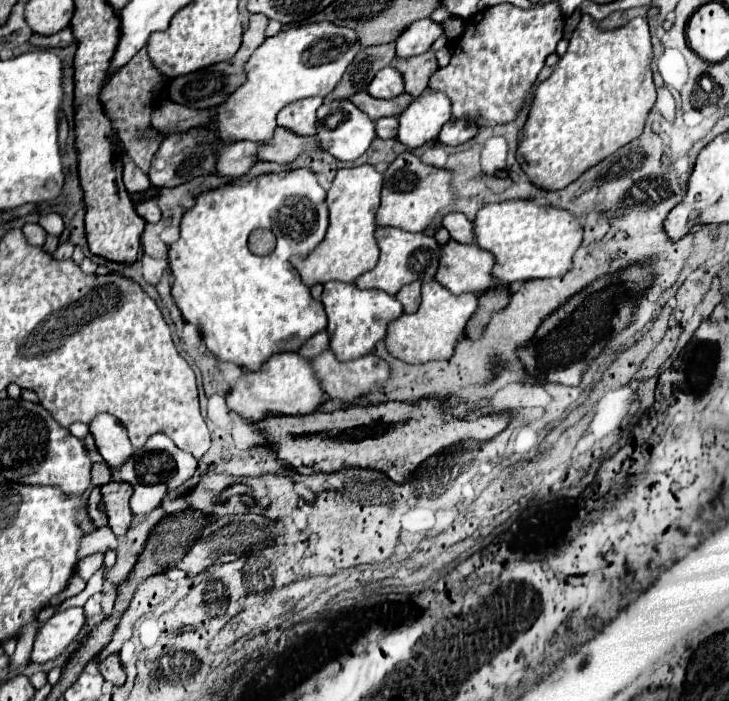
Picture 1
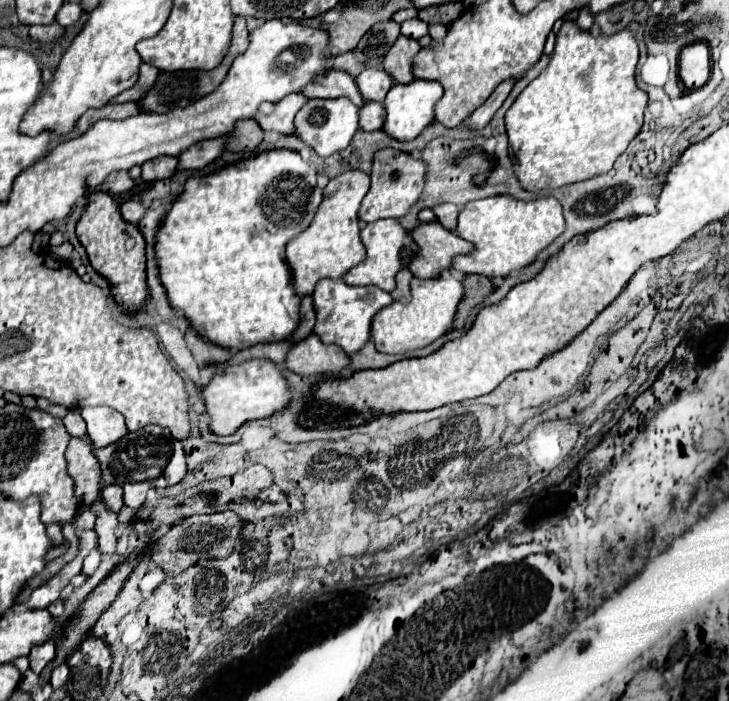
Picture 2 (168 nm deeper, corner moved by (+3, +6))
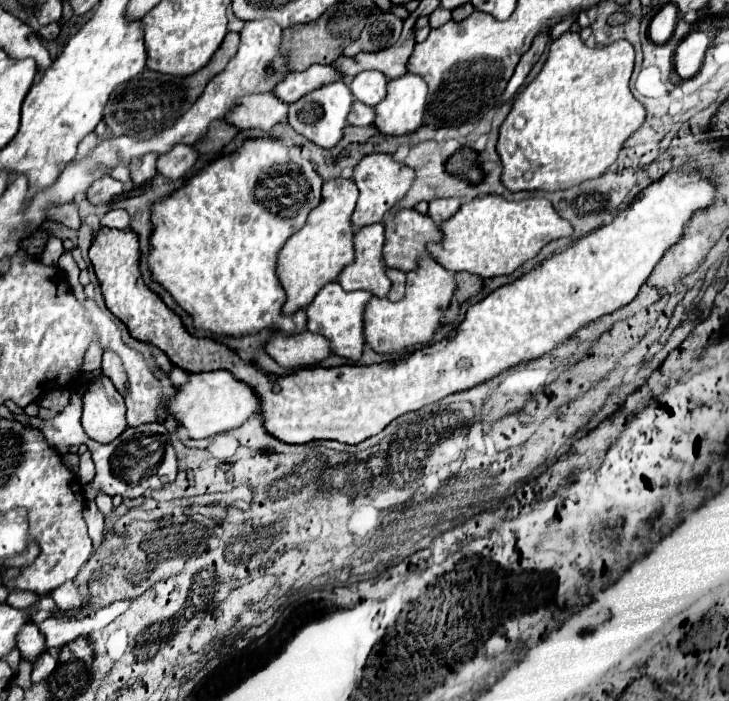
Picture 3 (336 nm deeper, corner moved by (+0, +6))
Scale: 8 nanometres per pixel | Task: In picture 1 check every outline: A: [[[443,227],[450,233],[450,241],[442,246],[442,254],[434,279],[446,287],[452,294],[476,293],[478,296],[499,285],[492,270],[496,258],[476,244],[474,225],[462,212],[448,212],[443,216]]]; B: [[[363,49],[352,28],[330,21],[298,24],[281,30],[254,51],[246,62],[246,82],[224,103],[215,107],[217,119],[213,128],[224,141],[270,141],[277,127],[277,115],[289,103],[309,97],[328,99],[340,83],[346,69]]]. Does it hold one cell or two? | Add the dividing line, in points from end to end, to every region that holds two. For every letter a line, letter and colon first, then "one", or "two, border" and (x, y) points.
A: two, border (451, 239), (453, 238), (464, 244), (475, 244)
B: one

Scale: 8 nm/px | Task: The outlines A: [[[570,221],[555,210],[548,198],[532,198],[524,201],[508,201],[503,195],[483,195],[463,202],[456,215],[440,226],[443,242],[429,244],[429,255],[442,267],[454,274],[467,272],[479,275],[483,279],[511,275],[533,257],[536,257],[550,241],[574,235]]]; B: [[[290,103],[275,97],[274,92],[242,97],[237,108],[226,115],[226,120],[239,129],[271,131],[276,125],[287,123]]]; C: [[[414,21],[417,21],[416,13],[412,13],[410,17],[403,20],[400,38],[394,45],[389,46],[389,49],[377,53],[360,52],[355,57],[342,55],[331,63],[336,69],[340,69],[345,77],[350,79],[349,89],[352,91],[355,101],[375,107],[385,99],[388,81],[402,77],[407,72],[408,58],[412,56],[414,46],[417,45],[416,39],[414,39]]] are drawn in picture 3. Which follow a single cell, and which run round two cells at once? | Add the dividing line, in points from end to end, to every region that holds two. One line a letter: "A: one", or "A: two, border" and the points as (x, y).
A: one
B: one
C: two, border (350, 79), (358, 72), (367, 69), (376, 69), (389, 79)

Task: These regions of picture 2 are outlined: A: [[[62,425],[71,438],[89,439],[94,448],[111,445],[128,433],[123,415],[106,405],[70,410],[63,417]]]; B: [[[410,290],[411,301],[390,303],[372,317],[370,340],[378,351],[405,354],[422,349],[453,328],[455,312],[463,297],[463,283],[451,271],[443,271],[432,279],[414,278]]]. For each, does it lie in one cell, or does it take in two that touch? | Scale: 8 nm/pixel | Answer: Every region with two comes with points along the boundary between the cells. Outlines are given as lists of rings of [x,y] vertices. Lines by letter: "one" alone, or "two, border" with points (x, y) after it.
A: two, border (80, 410), (80, 417), (85, 424), (88, 438)
B: one

